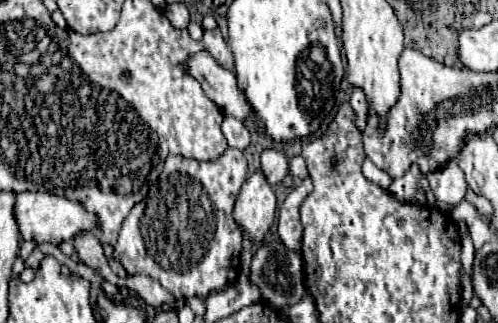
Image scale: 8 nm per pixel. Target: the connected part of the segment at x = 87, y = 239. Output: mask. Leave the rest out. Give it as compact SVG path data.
M81 233L81 235L75 239L75 251L79 253L81 261L83 261L85 265L89 265L93 271L97 271L105 281L109 281L109 283L113 283L113 285L119 285L119 287L125 285L125 283L111 271L109 261L107 261L107 257L103 255L103 247L101 247L97 235L93 235L93 233Z

